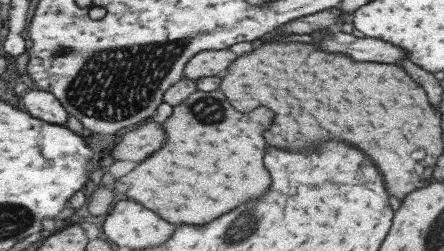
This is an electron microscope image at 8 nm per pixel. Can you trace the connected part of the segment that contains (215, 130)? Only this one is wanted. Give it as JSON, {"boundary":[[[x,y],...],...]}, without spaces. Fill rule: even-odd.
{"boundary":[[[218,90],[192,92],[160,124],[166,134],[162,148],[118,178],[126,184],[125,196],[160,212],[172,224],[206,224],[240,202],[262,196],[270,184],[262,166],[266,146],[262,130],[270,122],[272,112],[262,108],[248,114],[236,112]]]}

